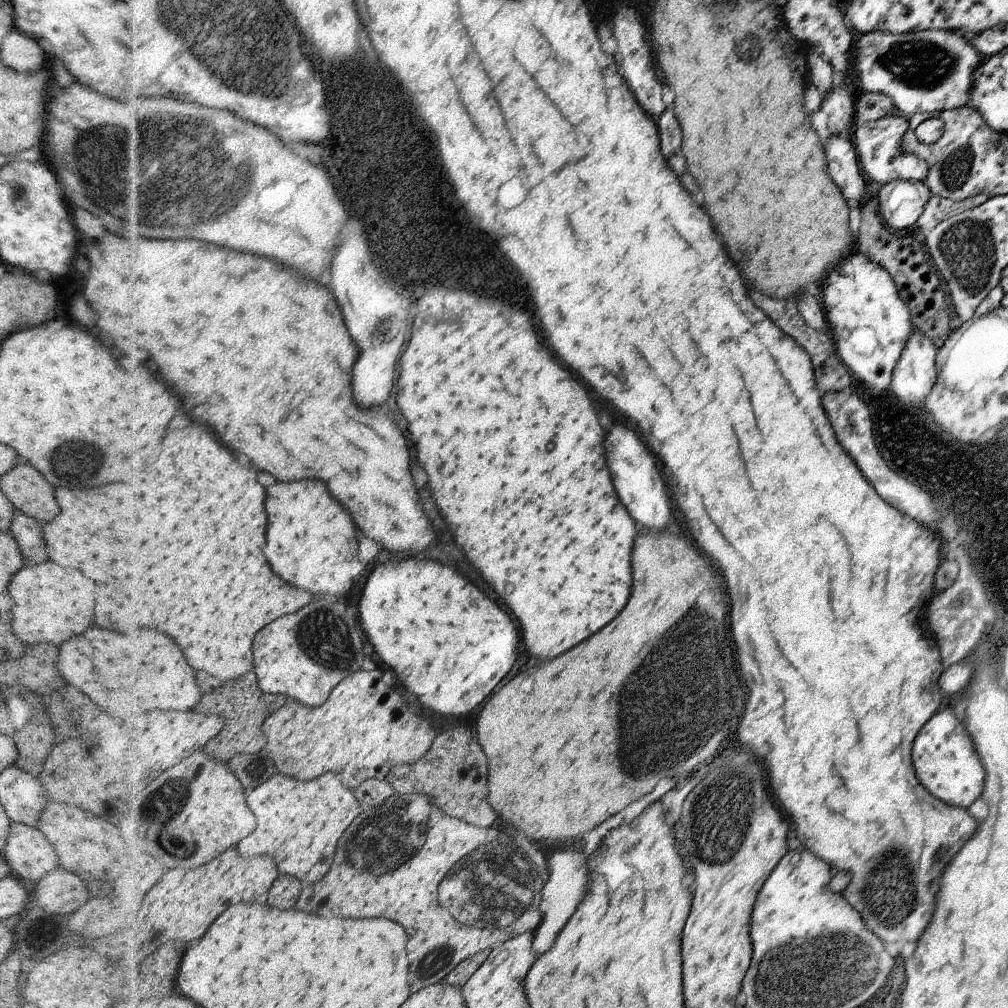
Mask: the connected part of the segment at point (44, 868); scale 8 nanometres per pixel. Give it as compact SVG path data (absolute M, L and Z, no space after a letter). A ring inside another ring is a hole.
M11 823L10 834L2 855L18 879L39 881L59 866L54 847L37 827Z

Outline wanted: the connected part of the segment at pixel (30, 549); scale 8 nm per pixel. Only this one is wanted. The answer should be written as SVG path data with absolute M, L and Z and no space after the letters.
M16 513L9 533L19 544L24 562L33 565L46 561L46 542L43 524L24 513Z

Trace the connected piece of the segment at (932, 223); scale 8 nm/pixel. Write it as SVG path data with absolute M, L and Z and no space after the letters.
M980 193L971 199L953 201L941 196L931 195L916 224L924 235L932 232L938 224L958 213L973 209L989 199L988 193Z

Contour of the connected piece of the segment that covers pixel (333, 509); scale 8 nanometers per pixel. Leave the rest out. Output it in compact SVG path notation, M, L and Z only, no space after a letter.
M322 480L278 482L268 488L268 550L266 556L276 574L298 588L316 592L318 596L342 596L350 592L356 576L366 564L358 556L356 522L350 512L332 496Z

